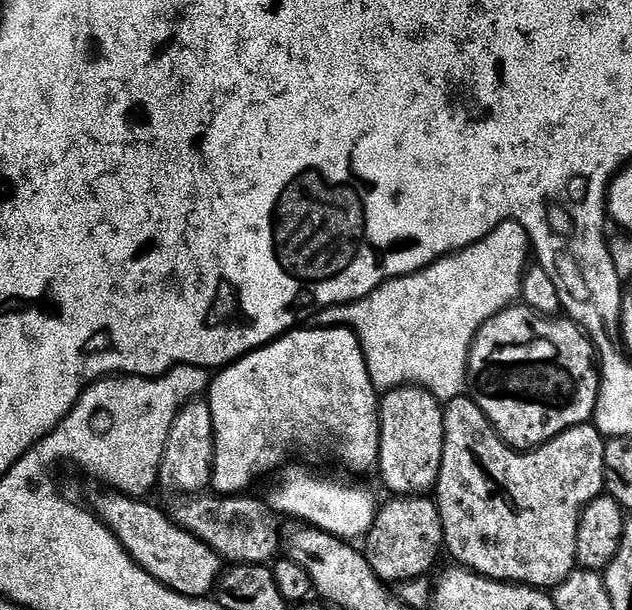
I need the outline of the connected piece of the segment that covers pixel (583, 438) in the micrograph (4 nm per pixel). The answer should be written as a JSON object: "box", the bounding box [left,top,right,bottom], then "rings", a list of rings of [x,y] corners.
{"box":[435,397,606,589],"rings":[[[460,397],[446,402],[443,410],[443,465],[439,469],[435,502],[442,517],[445,534],[443,547],[447,555],[449,551],[453,558],[450,560],[487,579],[498,579],[501,583],[516,583],[538,589],[558,587],[578,566],[579,517],[586,505],[605,491],[603,457],[606,440],[596,437],[589,443],[589,434],[594,434],[595,431],[594,424],[581,421],[576,425],[566,426],[562,435],[554,434],[545,441],[550,443],[542,442],[537,445],[542,447],[514,449],[501,438],[494,424],[489,422],[489,418],[482,413],[472,397]]]}

